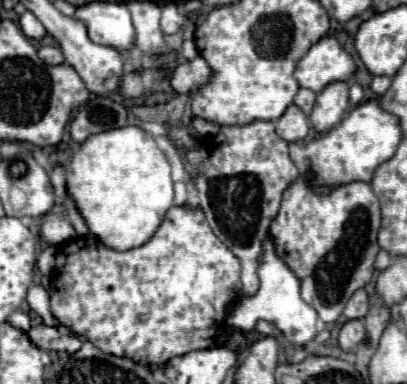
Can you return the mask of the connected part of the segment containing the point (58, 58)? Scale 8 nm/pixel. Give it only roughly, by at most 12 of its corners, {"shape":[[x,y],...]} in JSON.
{"shape":[[41,47],[39,57],[47,65],[61,65],[63,55],[57,47]]}

